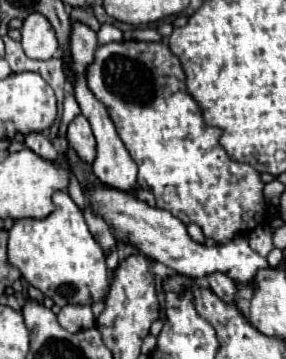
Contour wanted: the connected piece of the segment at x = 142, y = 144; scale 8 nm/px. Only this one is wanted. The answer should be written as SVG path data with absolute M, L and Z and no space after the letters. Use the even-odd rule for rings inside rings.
M110 42L98 46L94 62L86 68L86 80L92 94L106 106L120 140L138 164L138 180L144 180L152 190L158 208L168 210L184 224L198 224L204 236L218 244L226 244L266 220L260 174L250 164L230 160L218 142L220 130L204 124L200 106L186 92L180 60L170 52L166 42Z

